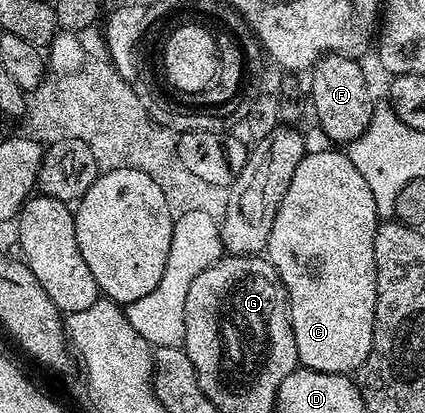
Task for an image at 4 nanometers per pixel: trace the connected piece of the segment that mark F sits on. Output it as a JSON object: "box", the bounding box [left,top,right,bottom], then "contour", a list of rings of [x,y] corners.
{"box":[311,54,375,144],"contour":[[[324,54],[311,70],[311,92],[313,93],[312,113],[316,125],[328,136],[330,143],[348,144],[354,142],[371,124],[375,101],[369,95],[369,82],[361,71],[357,58],[345,54]]]}

